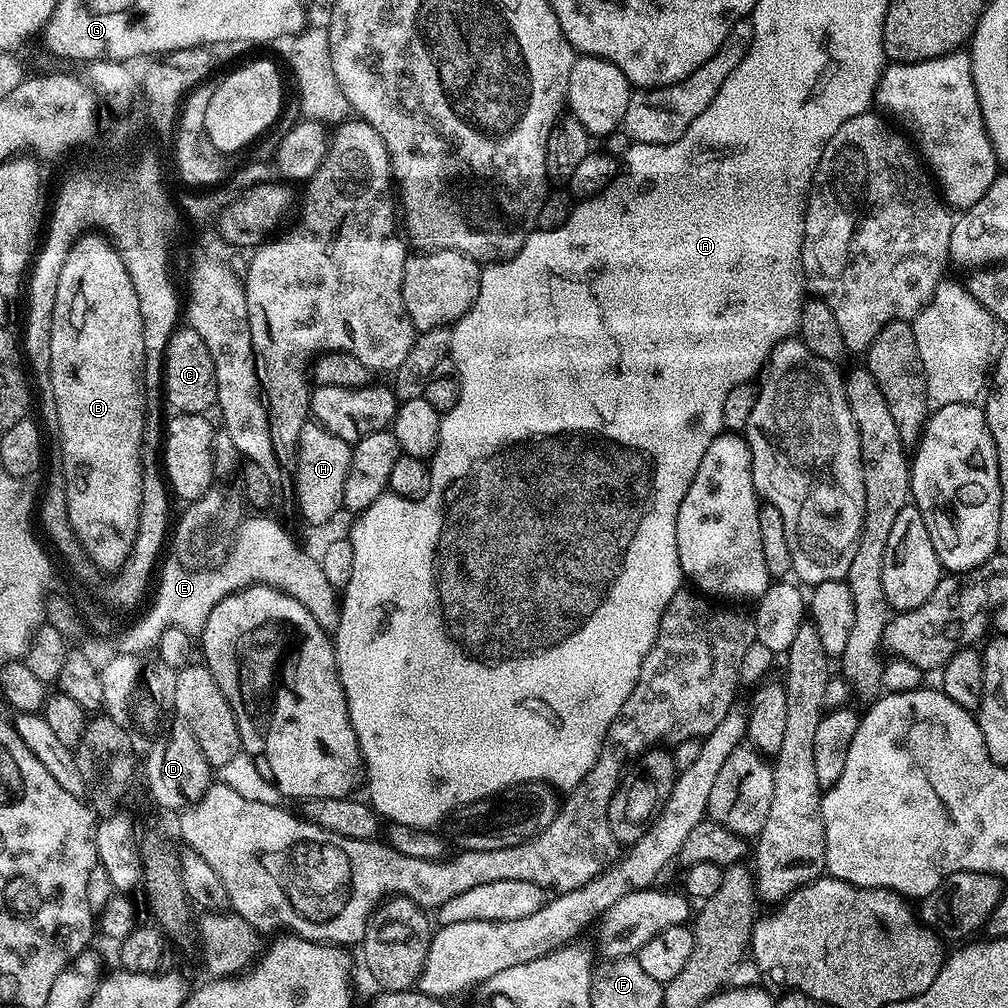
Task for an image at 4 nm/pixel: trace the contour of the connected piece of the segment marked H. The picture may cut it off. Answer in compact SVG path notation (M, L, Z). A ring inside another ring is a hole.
M305 422L302 426L302 434L298 438L296 447L296 504L300 507L300 516L308 524L320 528L328 524L336 516L336 511L344 508L344 487L346 486L346 474L350 470L353 445L347 444L342 438L330 434L321 424Z

